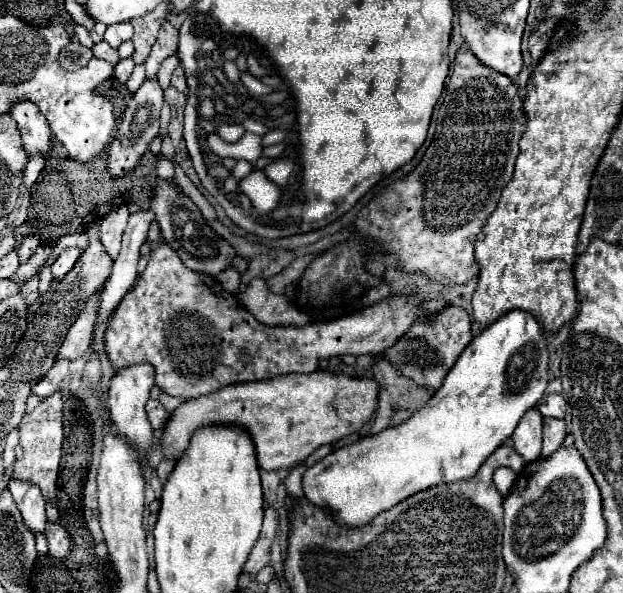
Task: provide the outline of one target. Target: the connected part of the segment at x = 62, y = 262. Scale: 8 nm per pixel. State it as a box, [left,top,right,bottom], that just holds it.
[51,247,83,281]

